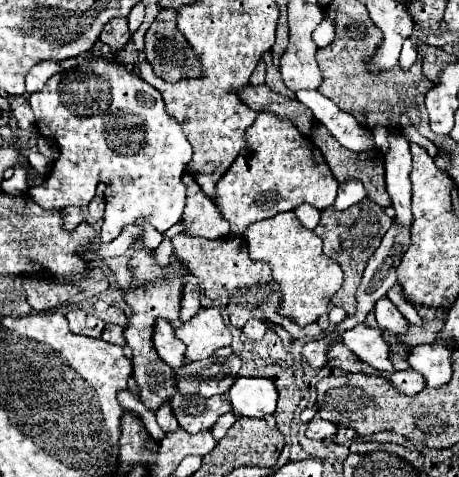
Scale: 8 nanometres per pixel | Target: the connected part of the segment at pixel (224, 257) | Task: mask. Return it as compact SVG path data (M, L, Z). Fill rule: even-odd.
M177 234L173 236L171 242L175 256L187 262L191 274L199 280L203 292L211 300L217 300L219 306L227 310L229 320L235 328L243 328L249 318L261 318L261 320L271 320L273 324L281 324L293 338L315 338L321 334L321 328L317 324L309 324L301 328L297 326L297 322L293 322L293 318L279 314L281 288L273 282L269 264L249 258L245 238L223 236L223 238L207 240L189 234Z

